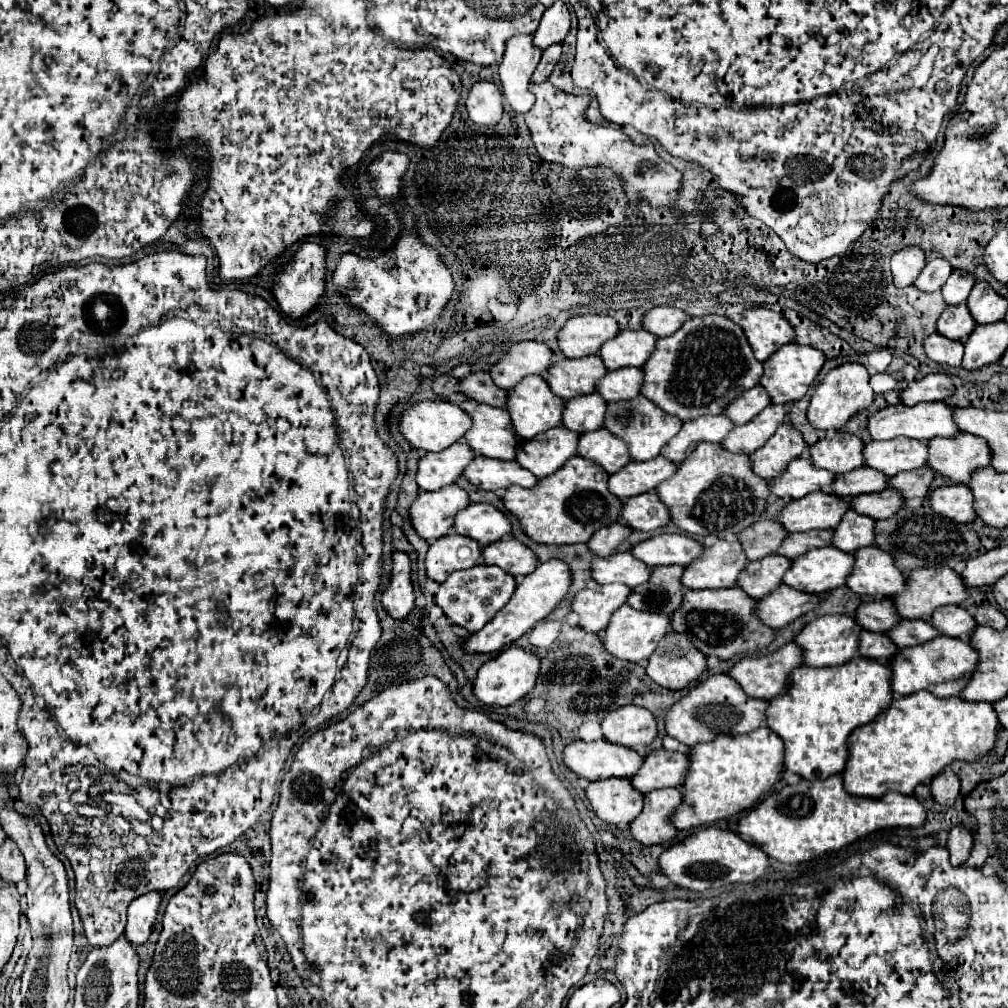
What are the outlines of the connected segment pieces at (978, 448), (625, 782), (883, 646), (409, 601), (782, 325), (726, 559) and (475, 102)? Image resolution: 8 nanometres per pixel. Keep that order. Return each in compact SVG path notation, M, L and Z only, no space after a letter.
M960 433L950 439L936 437L928 441L928 467L956 483L966 485L974 471L990 463L992 451L988 451L988 443L980 437Z
M604 779L586 787L586 797L594 813L612 825L628 825L644 807L644 795L636 791L630 779Z
M862 631L860 633L860 655L876 661L892 661L898 653L898 647L884 633Z
M394 551L394 569L390 587L382 593L382 605L394 619L406 617L414 609L414 587L410 557L404 551Z
M754 307L742 313L744 333L754 349L756 359L766 361L772 353L776 353L782 345L794 341L794 327L776 311L766 307Z
M718 539L704 549L704 555L684 569L682 585L688 589L728 589L736 587L736 577L748 559L738 541Z
M476 81L466 97L466 109L476 125L496 125L502 117L502 91L494 81Z

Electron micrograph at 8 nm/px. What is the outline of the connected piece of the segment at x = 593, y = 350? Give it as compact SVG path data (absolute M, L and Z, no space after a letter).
M608 315L572 317L558 333L558 345L568 359L598 355L600 347L620 333L620 325Z

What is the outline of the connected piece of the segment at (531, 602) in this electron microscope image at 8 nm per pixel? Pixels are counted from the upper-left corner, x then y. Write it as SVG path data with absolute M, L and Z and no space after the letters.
M550 559L540 563L530 575L524 577L524 581L516 587L512 599L500 609L500 613L482 631L466 639L464 649L468 653L492 653L516 643L524 633L528 633L528 629L532 629L538 621L542 621L560 605L560 601L568 595L570 587L572 587L572 571L564 561Z

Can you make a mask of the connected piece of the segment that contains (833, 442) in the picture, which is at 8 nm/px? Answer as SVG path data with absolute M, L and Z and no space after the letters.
M836 431L810 447L810 457L816 467L832 473L848 473L864 467L864 441L856 435Z

